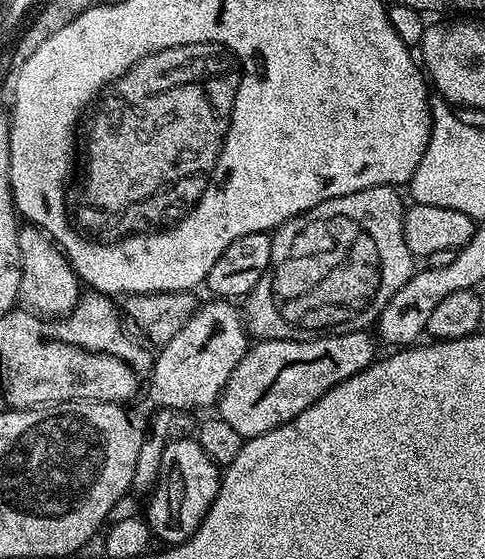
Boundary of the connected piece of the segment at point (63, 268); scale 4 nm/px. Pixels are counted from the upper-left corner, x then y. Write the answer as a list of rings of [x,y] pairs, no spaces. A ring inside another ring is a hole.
[[[30,224],[19,227],[19,247],[21,248],[21,284],[18,305],[47,320],[58,320],[70,314],[80,300],[81,283],[66,254],[56,246],[46,230],[40,230],[39,227]]]

